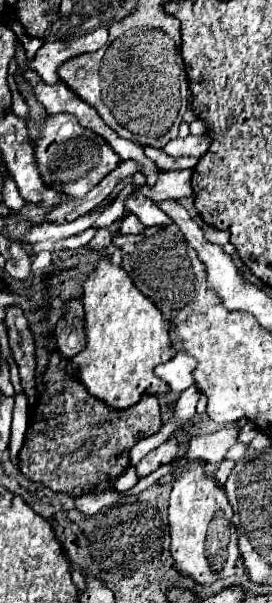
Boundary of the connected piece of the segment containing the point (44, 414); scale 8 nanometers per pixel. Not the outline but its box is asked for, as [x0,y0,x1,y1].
[21,353,161,497]

